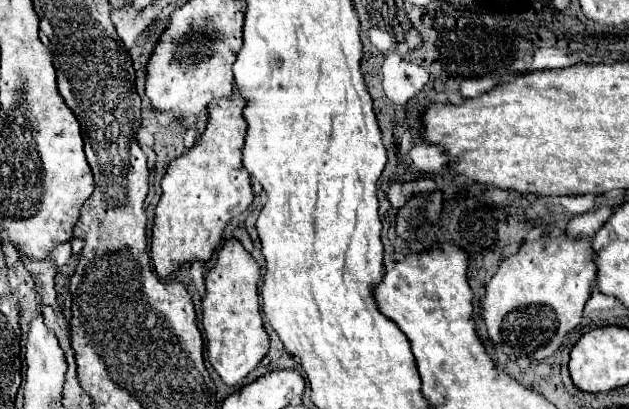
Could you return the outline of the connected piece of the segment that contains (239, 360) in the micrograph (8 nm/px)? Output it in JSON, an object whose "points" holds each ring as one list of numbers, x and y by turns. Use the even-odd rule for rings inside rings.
{"points":[[231,238,217,256,217,264,205,278,207,296,203,298,203,330,207,358,227,386,237,386,263,360,269,350,269,336,263,328,259,312,259,280,261,268,253,256]]}

